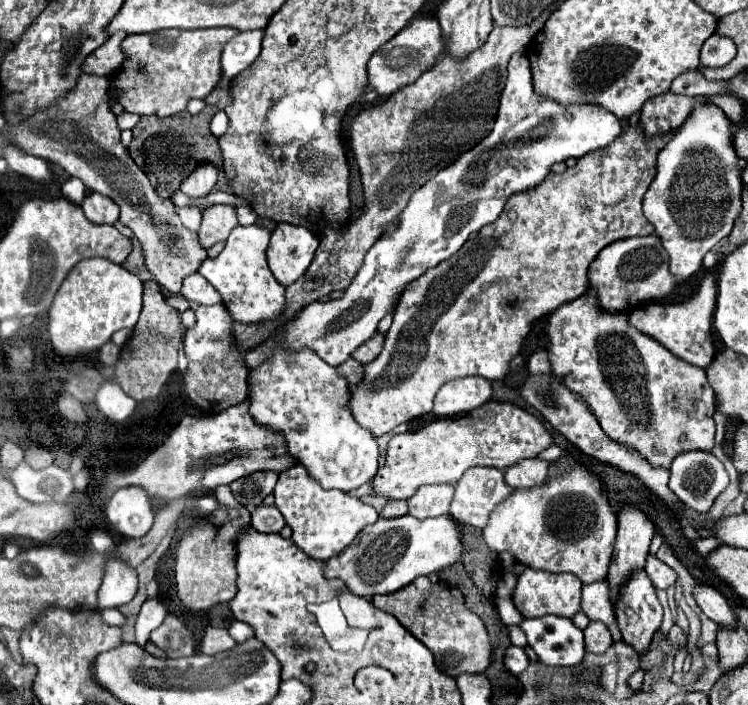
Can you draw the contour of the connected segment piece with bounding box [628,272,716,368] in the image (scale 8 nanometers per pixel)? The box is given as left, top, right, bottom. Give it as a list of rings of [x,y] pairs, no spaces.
[[[706,272],[696,296],[692,296],[684,304],[648,304],[644,308],[634,310],[628,316],[630,326],[644,332],[646,336],[660,342],[666,350],[670,350],[680,360],[706,368],[714,358],[714,344],[712,344],[712,314],[716,304],[716,274]]]

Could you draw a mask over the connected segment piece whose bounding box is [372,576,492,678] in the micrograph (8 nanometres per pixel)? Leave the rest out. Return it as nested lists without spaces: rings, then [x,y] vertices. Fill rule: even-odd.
[[[422,576],[394,594],[374,596],[372,604],[394,614],[398,622],[434,654],[436,668],[442,674],[456,678],[458,674],[480,674],[490,666],[492,646],[488,630],[474,612],[466,610],[464,596],[458,588]]]

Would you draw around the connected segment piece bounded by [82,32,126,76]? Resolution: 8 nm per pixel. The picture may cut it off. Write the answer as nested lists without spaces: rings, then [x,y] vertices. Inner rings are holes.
[[[116,32],[114,36],[110,36],[98,50],[94,50],[86,58],[86,62],[82,64],[82,72],[94,74],[94,76],[114,74],[124,60],[124,54],[122,54],[122,48],[120,48],[124,38],[126,38],[124,32]]]

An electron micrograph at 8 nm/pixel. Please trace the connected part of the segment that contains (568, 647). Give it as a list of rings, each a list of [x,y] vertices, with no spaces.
[[[548,614],[522,620],[520,628],[540,662],[548,666],[578,666],[584,660],[584,634],[572,620]]]

